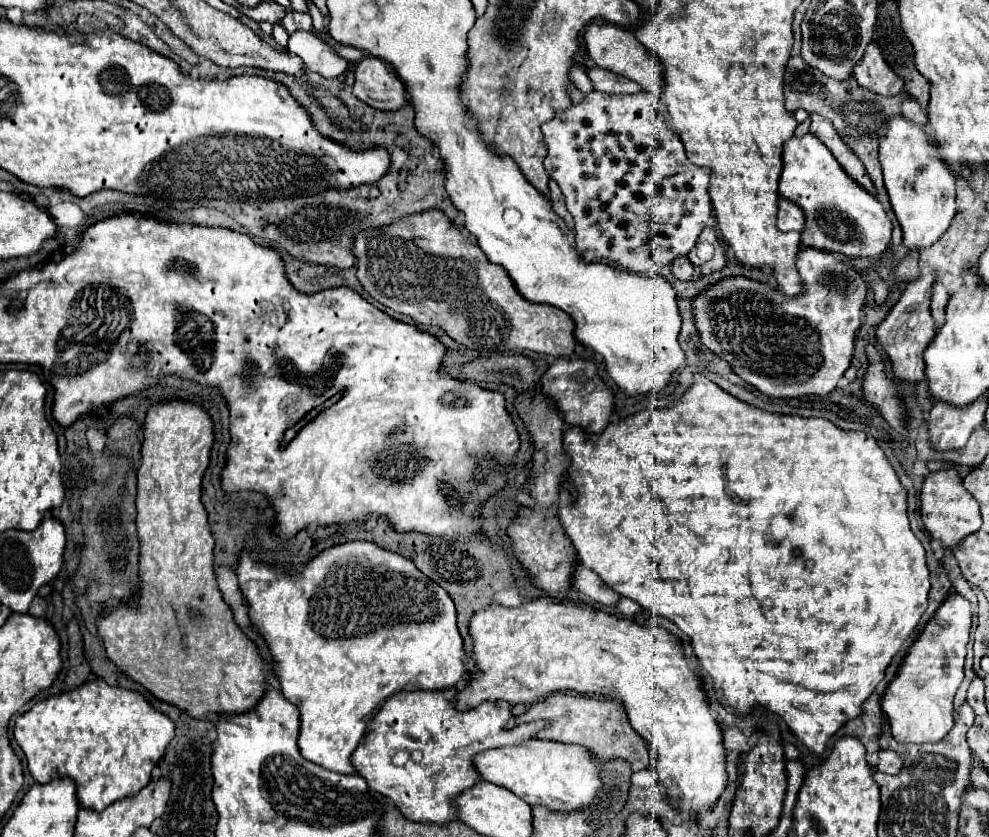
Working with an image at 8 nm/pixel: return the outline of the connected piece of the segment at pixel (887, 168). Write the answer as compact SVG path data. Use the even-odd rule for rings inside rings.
M904 116L892 118L886 130L886 136L880 140L880 164L882 164L884 184L890 196L892 210L904 232L904 246L910 250L922 250L934 244L944 234L944 230L950 226L956 214L956 176L946 166L942 154L936 148L934 138L922 126L912 124Z

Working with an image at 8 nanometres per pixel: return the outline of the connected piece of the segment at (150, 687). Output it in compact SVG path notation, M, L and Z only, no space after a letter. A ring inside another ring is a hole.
M168 400L156 402L148 408L136 498L136 526L142 544L142 598L138 600L138 608L118 606L112 608L110 616L100 616L96 622L106 654L122 674L144 686L158 700L168 702L194 718L204 718L208 714L242 714L252 710L268 688L266 668L270 668L270 664L260 658L258 648L236 626L232 610L222 600L222 592L216 584L212 554L214 538L210 534L208 514L200 500L202 476L210 464L212 444L214 422L202 406L188 400Z

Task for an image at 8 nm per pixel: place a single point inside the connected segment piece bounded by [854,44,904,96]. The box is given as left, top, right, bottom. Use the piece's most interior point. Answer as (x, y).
(872, 73)

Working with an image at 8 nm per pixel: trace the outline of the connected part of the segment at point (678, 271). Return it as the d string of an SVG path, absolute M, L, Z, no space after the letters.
M680 256L672 262L672 274L678 278L678 280L692 280L692 274L694 274L694 268L690 264L690 260L686 256Z

